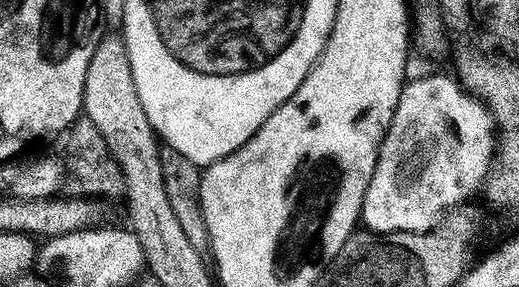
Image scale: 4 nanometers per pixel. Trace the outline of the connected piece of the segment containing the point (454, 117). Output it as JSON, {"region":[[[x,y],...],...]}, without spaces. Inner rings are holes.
{"region":[[[429,74],[416,79],[409,79],[400,90],[398,106],[394,110],[394,118],[384,135],[384,141],[380,143],[380,153],[374,166],[374,174],[370,178],[370,186],[366,186],[364,201],[360,207],[360,220],[363,227],[373,234],[381,232],[429,232],[434,225],[439,224],[442,217],[449,210],[463,205],[472,195],[481,191],[485,177],[488,176],[488,169],[492,166],[492,157],[496,150],[497,133],[494,131],[492,116],[488,113],[488,108],[480,103],[475,96],[465,92],[459,83],[451,75],[436,76]]]}

